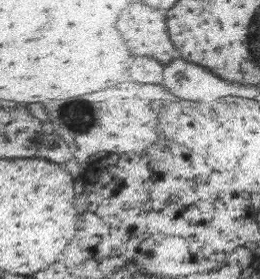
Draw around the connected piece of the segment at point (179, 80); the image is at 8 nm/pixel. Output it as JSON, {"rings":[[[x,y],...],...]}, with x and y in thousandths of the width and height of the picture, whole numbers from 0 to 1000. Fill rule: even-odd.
{"rings":[[[673,211],[627,240],[627,305],[696,355],[819,362],[850,341],[888,341],[888,297],[819,269],[804,247]]]}

